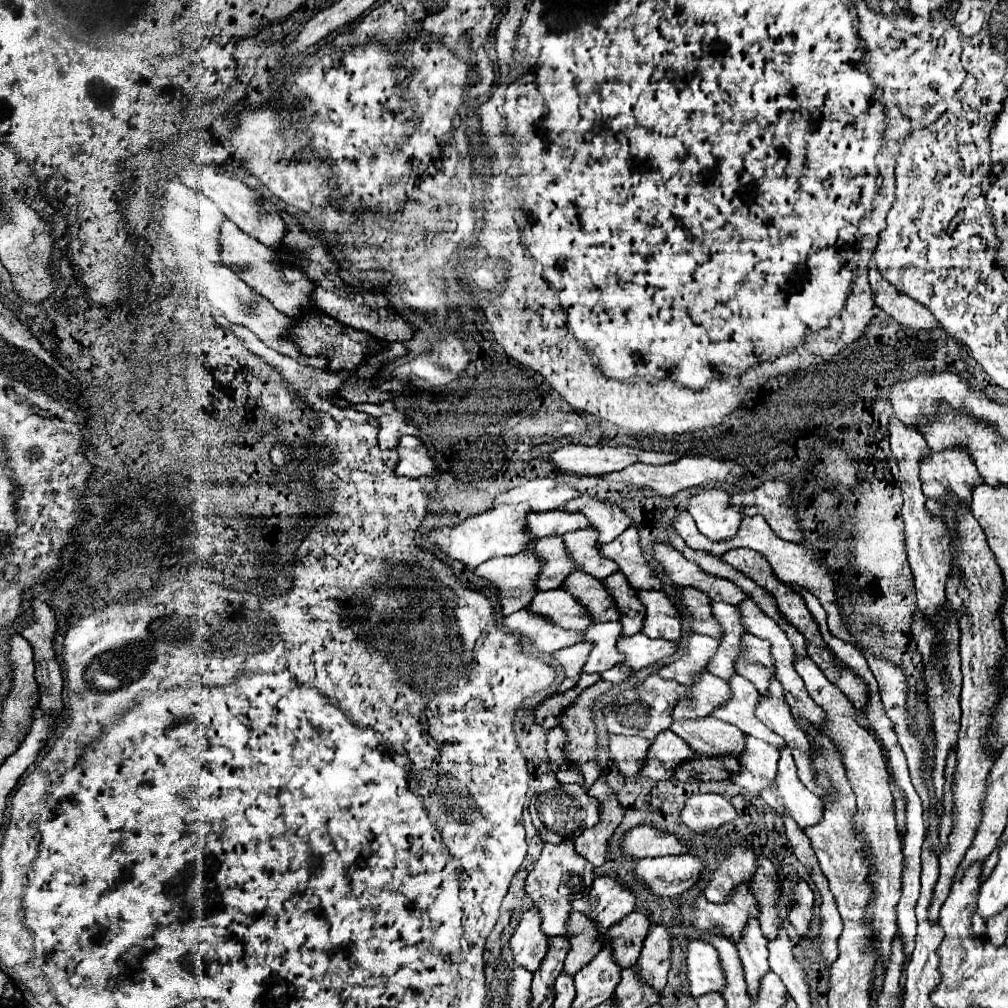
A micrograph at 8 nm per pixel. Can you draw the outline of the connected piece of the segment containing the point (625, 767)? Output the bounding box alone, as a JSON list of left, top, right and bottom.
[609,735,651,775]

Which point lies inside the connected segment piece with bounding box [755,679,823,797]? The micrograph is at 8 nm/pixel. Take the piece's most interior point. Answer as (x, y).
(772, 710)

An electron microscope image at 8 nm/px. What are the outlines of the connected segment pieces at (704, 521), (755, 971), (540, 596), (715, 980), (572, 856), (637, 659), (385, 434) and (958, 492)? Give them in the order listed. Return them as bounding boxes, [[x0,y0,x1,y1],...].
[[687,489,743,541],[735,917,769,995],[525,589,591,631],[685,939,721,997],[525,839,593,935],[601,635,677,683],[379,401,417,449],[919,447,983,503]]

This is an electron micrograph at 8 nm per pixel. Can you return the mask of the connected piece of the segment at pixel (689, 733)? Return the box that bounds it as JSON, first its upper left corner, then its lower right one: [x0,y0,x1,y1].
[671,717,741,755]

